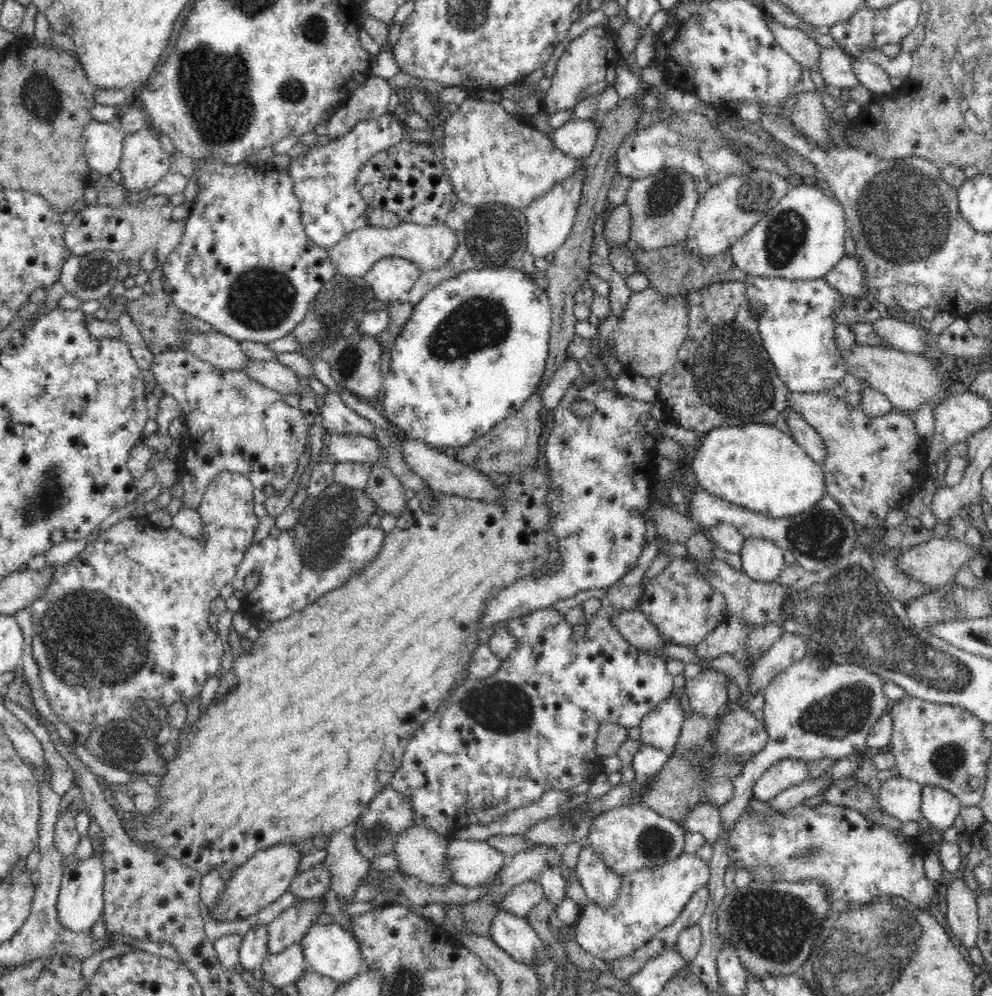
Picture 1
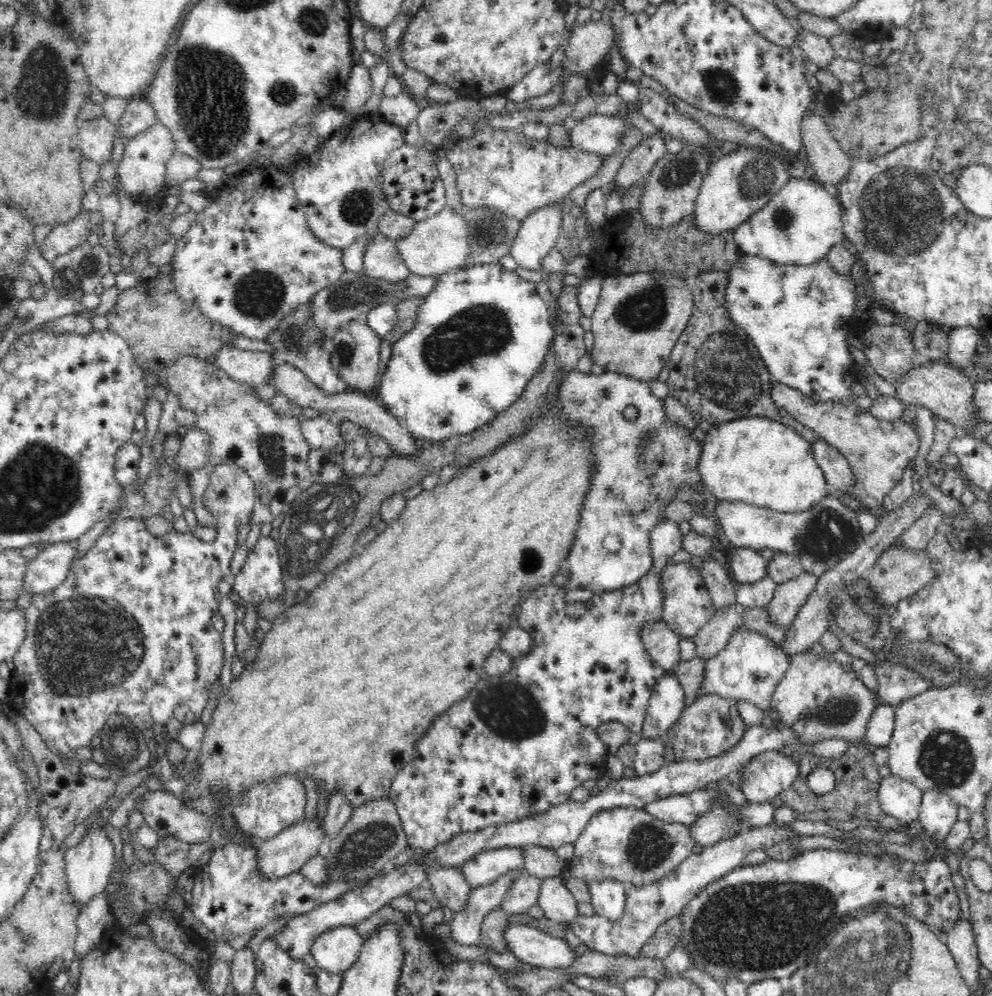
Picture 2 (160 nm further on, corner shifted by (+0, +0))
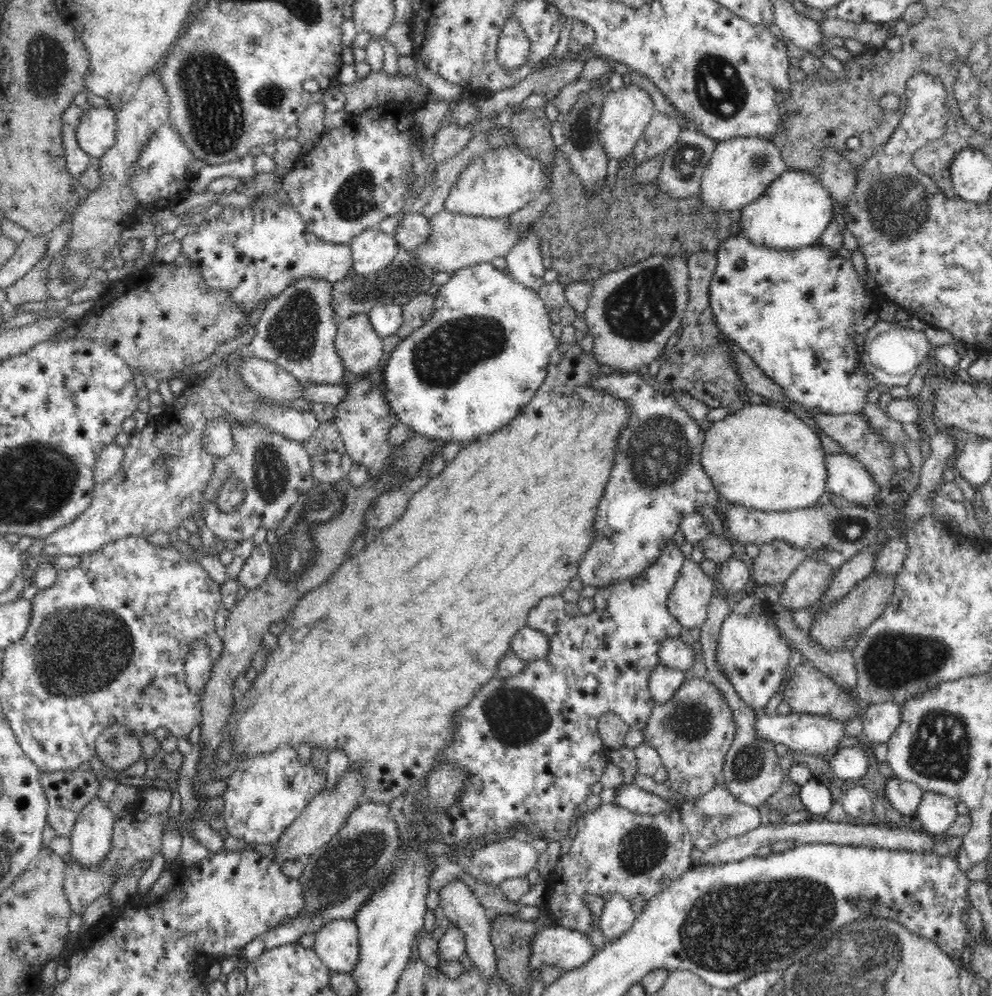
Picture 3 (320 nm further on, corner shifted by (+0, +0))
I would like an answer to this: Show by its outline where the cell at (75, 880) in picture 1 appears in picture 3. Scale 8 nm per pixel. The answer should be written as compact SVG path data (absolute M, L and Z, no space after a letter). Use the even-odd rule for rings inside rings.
M99 797L91 801L78 813L71 835L70 856L82 867L99 867L111 849L114 813L108 803Z

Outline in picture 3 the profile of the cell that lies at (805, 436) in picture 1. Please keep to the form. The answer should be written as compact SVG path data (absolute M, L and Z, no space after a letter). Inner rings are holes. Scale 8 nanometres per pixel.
M848 453L826 454L827 490L850 504L873 507L880 488L866 466Z

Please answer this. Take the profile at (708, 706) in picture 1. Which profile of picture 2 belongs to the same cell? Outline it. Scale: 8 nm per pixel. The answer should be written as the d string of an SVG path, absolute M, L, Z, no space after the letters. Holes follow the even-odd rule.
M736 628L728 646L714 658L706 660L706 675L698 695L746 700L762 711L768 711L771 709L772 694L788 671L790 658L780 645L776 645L765 635L748 628Z

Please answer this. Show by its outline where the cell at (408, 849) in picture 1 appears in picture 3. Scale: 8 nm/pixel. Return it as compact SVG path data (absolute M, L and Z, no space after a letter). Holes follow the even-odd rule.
M456 878L452 883L447 884L438 892L440 907L449 918L451 924L457 926L464 935L466 943L466 954L470 957L472 967L475 968L484 980L492 980L497 974L496 955L494 945L490 940L490 924L488 913L478 897L470 890L466 883Z

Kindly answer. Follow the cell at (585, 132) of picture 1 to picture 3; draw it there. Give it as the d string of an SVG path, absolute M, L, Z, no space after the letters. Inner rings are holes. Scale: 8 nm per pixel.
M624 85L619 89L607 90L598 128L599 144L604 148L609 160L616 159L620 162L633 152L636 144L644 136L654 112L654 102L650 94L640 86Z

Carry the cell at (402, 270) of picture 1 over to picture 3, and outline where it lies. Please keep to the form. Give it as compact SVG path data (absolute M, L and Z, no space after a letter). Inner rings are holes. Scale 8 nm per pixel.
M378 226L363 230L351 242L352 272L366 276L391 266L398 254L395 236L384 233Z

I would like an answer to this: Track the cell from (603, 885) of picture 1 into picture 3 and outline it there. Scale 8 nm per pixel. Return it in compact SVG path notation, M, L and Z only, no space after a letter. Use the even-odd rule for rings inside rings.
M604 894L604 910L599 917L598 928L602 931L606 942L612 942L626 934L634 924L636 913L631 901L621 894Z

